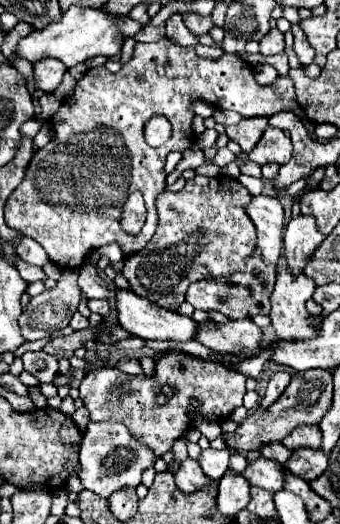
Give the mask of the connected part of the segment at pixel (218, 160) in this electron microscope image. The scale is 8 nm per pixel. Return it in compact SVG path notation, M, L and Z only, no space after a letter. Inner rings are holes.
M222 147L222 149L218 149L218 153L214 155L214 159L208 159L208 157L206 157L206 163L218 165L218 167L222 169L222 167L226 167L230 161L234 161L234 159L236 159L236 155L234 155L228 147Z

